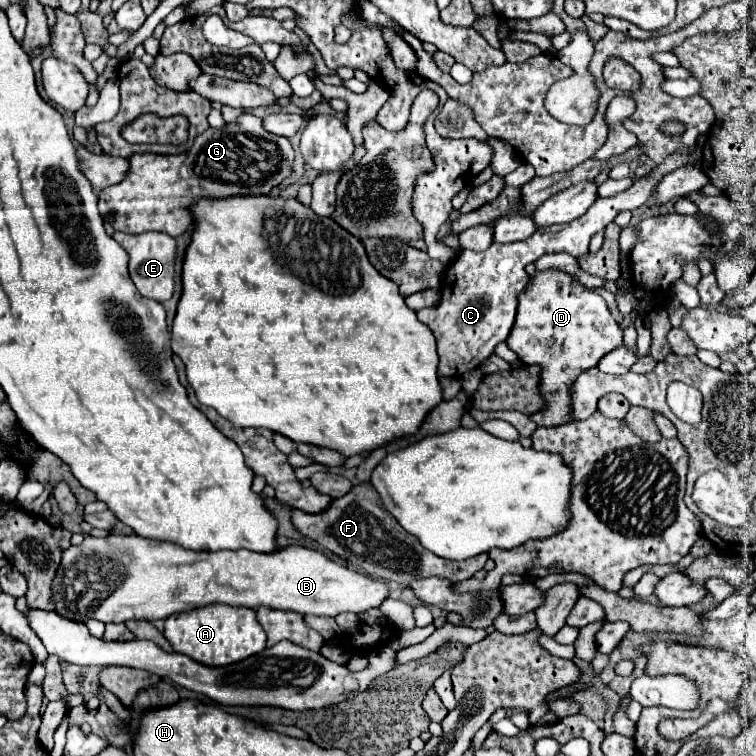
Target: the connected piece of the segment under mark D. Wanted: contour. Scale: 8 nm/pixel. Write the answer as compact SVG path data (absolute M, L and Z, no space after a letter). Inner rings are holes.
M536 270L528 288L520 294L516 324L508 348L528 366L540 366L540 392L546 406L532 414L538 426L560 426L572 420L572 384L578 374L594 368L612 348L620 348L622 328L612 318L606 300L560 270Z

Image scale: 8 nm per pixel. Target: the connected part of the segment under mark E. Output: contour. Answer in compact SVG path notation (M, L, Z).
M144 232L144 234L122 234L112 236L130 256L130 278L144 298L166 302L174 294L174 260L176 260L176 240L164 232Z

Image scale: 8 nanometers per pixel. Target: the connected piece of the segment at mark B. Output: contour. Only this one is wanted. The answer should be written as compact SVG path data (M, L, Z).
M86 536L80 546L70 546L62 554L62 564L52 582L56 600L56 612L64 618L86 622L88 618L100 622L126 622L126 620L166 620L170 614L200 608L204 604L228 604L260 608L268 606L274 610L292 610L300 614L336 616L340 612L362 614L370 608L380 608L388 598L388 584L374 580L368 574L350 570L334 560L328 560L322 552L288 546L272 554L258 554L250 550L218 550L218 552L196 552L180 548L172 542L142 538L142 536L118 536L106 538Z

